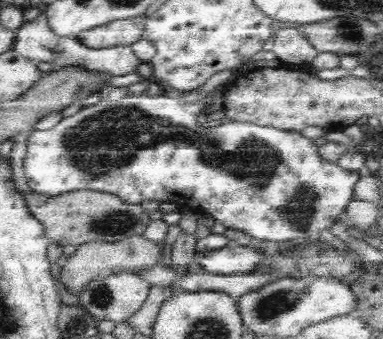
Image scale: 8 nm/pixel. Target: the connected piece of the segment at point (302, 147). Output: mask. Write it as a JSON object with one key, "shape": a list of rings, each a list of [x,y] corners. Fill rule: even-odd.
{"shape":[[[212,92],[206,98],[199,98],[195,102],[185,102],[165,93],[159,96],[147,96],[145,93],[139,95],[126,95],[118,101],[104,100],[97,101],[92,105],[79,108],[70,117],[62,118],[53,128],[33,131],[27,141],[26,157],[24,160],[24,173],[29,188],[45,196],[57,196],[63,192],[73,190],[97,190],[99,192],[109,192],[109,194],[119,197],[127,204],[136,205],[158,205],[162,202],[173,202],[178,206],[185,205],[187,208],[201,209],[214,221],[221,223],[225,229],[235,229],[246,232],[255,241],[281,242],[287,240],[311,239],[325,229],[330,229],[332,223],[344,218],[347,203],[351,202],[353,196],[353,186],[360,177],[356,171],[343,170],[337,163],[325,160],[319,152],[319,146],[315,145],[313,139],[301,135],[301,131],[283,130],[249,122],[239,122],[233,120],[226,124],[215,127],[205,127],[203,123],[197,122],[207,103],[214,100]]]}

